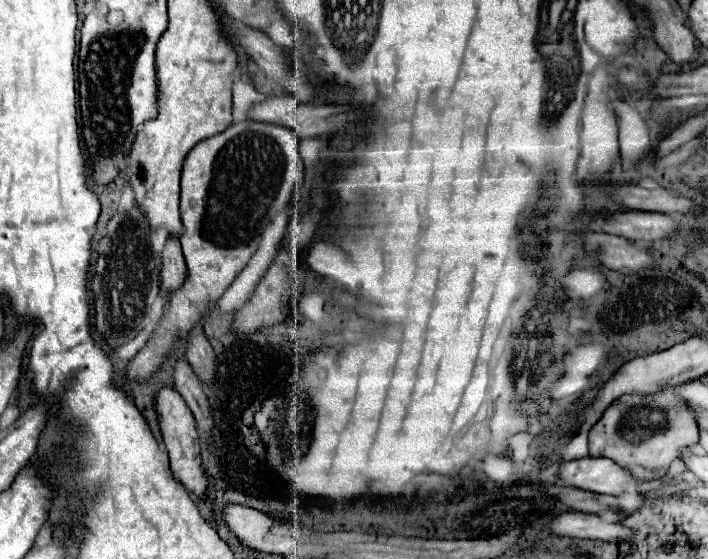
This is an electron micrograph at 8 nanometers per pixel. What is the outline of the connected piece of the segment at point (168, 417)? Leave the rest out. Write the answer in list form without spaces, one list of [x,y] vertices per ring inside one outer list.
[[[162,387],[158,389],[156,397],[154,397],[154,409],[158,415],[158,423],[160,423],[160,431],[162,431],[162,439],[164,445],[168,449],[170,455],[170,467],[174,477],[194,495],[204,495],[206,493],[206,477],[204,471],[200,467],[200,445],[198,445],[198,433],[196,433],[196,423],[194,417],[188,409],[188,405],[184,403],[184,399],[180,397],[180,393],[176,393],[172,387]]]

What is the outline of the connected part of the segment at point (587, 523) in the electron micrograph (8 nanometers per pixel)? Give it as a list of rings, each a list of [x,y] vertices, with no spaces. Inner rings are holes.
[[[568,511],[558,515],[548,529],[556,535],[568,535],[568,537],[580,537],[580,539],[600,539],[600,541],[628,541],[636,533],[628,529],[622,523],[608,523],[606,519],[592,515],[592,513],[580,513],[580,511]]]

